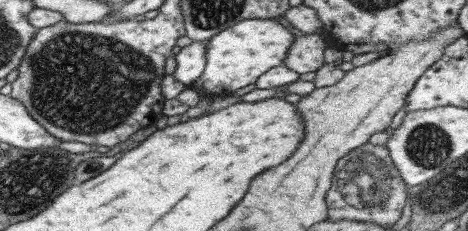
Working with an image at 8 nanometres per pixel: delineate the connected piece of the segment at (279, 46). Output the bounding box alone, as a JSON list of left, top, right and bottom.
[192,18,294,95]

